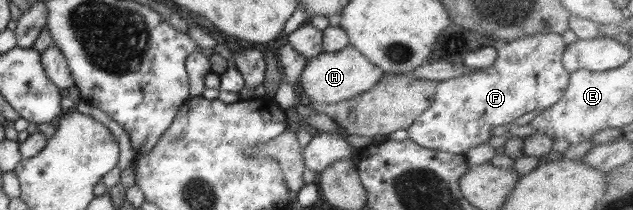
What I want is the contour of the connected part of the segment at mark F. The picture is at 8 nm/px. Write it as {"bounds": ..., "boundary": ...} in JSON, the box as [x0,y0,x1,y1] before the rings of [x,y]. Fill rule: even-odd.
{"bounds":[407,33,570,154],"boundary":[[[555,33],[524,36],[515,40],[499,42],[497,59],[493,65],[476,69],[471,73],[439,82],[435,87],[433,104],[415,119],[407,128],[408,138],[415,144],[431,150],[441,150],[449,154],[467,152],[470,148],[485,144],[491,138],[495,126],[510,124],[527,112],[540,108],[551,108],[565,94],[569,85],[570,72],[563,65],[563,54],[567,44],[563,36]]]}

